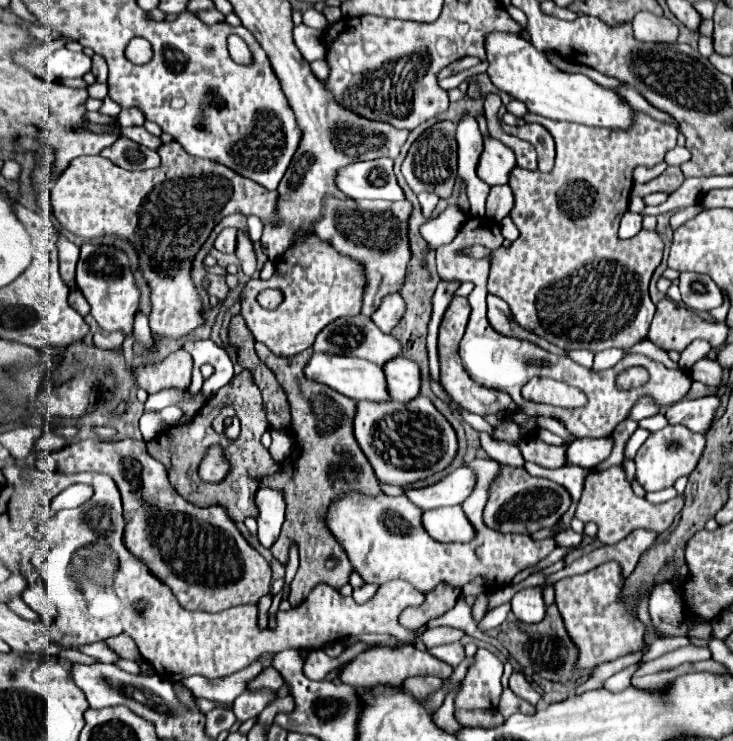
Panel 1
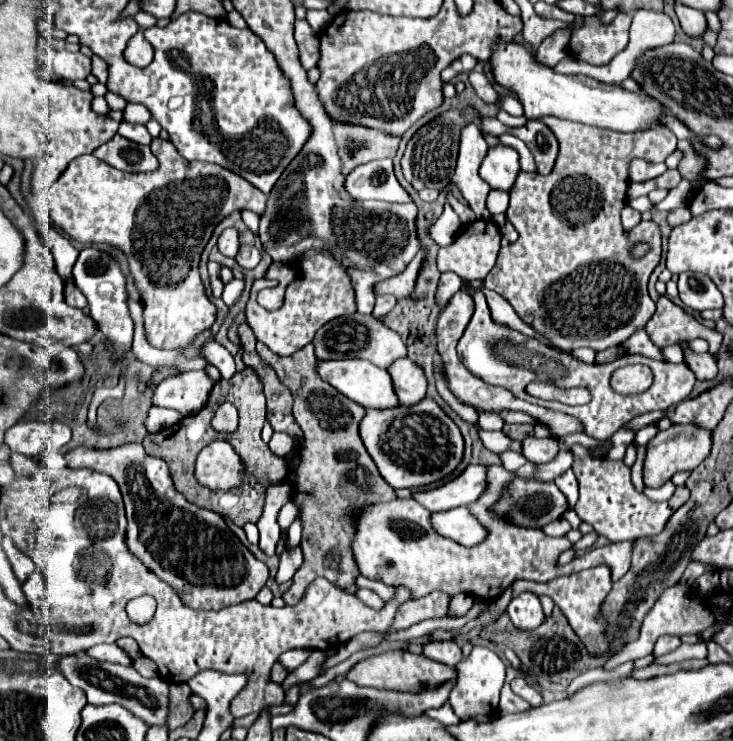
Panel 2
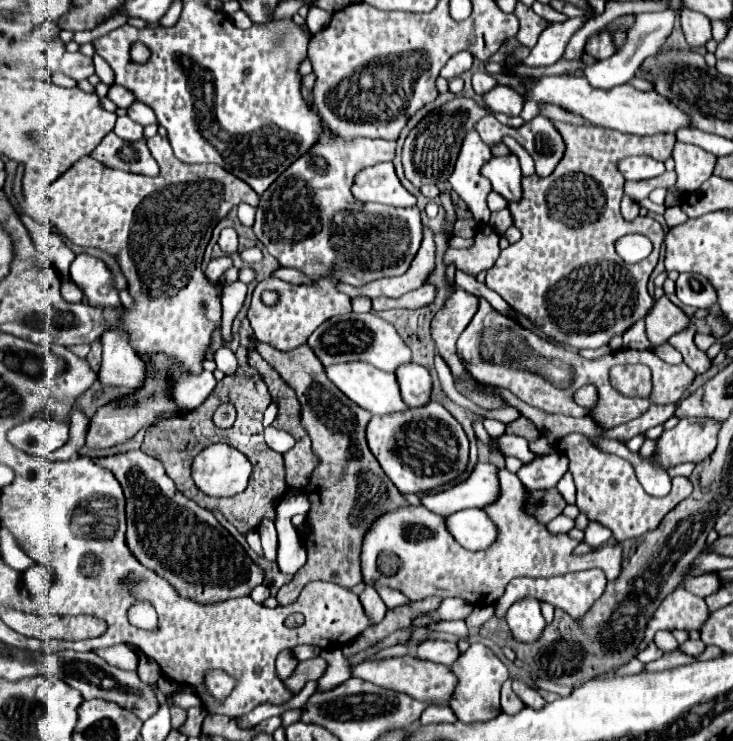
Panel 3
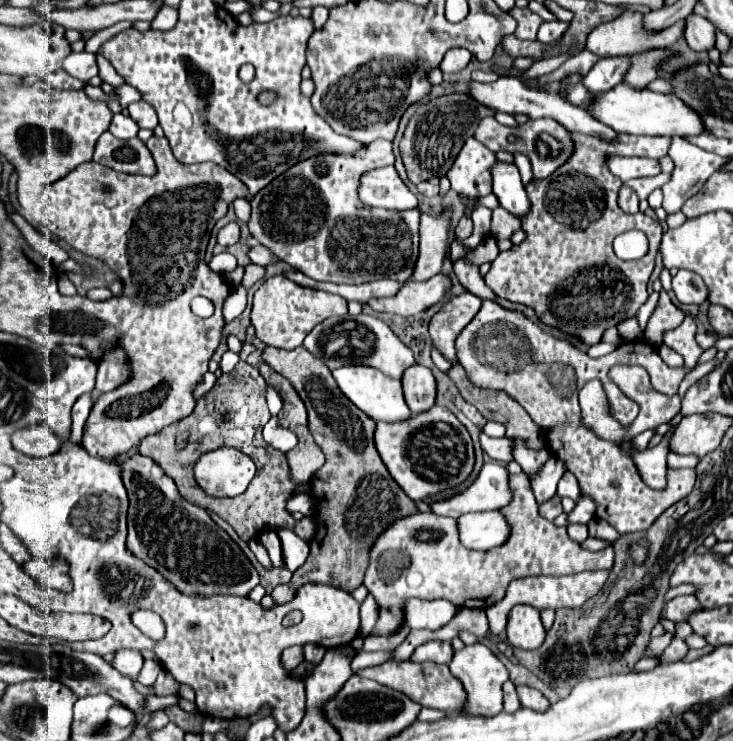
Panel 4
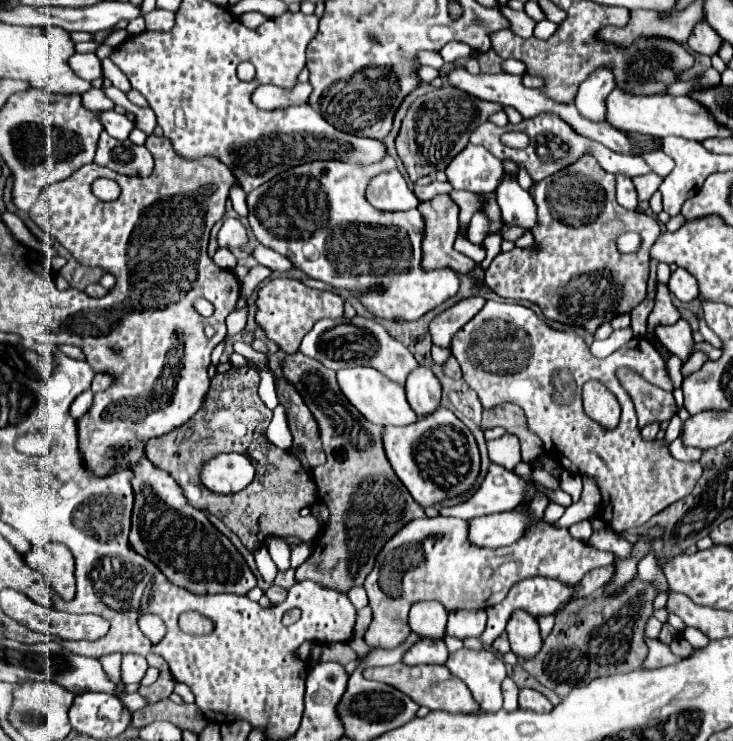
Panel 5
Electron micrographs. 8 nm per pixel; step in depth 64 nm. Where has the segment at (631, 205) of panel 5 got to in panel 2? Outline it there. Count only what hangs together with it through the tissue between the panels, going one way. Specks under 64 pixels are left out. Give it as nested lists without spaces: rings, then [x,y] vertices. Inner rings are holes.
[[[624,206],[624,210],[622,210],[622,228],[624,228],[624,234],[628,234],[634,226],[638,226],[640,220],[642,220],[640,212],[632,210],[630,206]]]

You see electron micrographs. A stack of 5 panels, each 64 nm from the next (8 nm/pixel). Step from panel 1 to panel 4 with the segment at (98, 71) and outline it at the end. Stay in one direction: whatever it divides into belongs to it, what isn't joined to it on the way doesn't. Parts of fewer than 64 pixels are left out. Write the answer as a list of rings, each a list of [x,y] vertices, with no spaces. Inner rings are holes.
[[[96,54],[96,64],[98,64],[98,76],[102,78],[102,82],[108,82],[110,86],[122,86],[124,84],[124,80],[118,76],[118,72],[112,68],[112,64],[108,64],[108,60],[104,58],[104,56],[100,56],[100,54]]]

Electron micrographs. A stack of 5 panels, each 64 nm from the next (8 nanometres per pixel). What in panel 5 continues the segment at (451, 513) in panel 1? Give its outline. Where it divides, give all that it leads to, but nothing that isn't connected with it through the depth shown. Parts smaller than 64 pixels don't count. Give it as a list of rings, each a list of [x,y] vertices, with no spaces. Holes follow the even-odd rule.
[[[534,496],[532,506],[530,506],[528,512],[498,512],[498,514],[492,514],[492,516],[476,516],[472,520],[466,520],[468,522],[468,542],[476,544],[476,546],[482,546],[482,548],[510,546],[526,532],[528,524],[534,518],[542,520],[546,506],[548,506],[548,498],[546,496]]]

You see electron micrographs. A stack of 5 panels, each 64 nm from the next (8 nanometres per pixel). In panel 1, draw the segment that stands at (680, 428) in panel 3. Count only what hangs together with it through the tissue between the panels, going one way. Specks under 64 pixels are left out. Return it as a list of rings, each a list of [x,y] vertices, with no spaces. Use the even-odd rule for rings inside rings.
[[[666,426],[662,430],[650,434],[634,458],[638,484],[646,492],[656,492],[656,490],[664,490],[668,486],[674,486],[674,482],[680,476],[688,476],[696,468],[704,446],[706,446],[706,436],[694,434],[684,426]]]

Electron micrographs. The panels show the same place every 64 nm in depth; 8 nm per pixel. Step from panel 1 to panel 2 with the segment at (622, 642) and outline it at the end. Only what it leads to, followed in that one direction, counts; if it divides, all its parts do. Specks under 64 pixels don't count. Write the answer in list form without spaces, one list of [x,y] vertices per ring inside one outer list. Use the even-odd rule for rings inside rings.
[[[596,566],[596,568],[582,570],[578,574],[568,574],[568,576],[554,578],[552,582],[546,582],[546,584],[516,580],[514,582],[514,596],[518,596],[520,592],[534,592],[536,596],[548,594],[554,600],[554,604],[562,610],[562,614],[568,618],[576,636],[588,648],[588,654],[590,656],[604,656],[612,650],[612,640],[608,638],[608,622],[600,612],[608,592],[612,590],[612,576],[610,574],[612,572],[610,572],[608,566]]]

